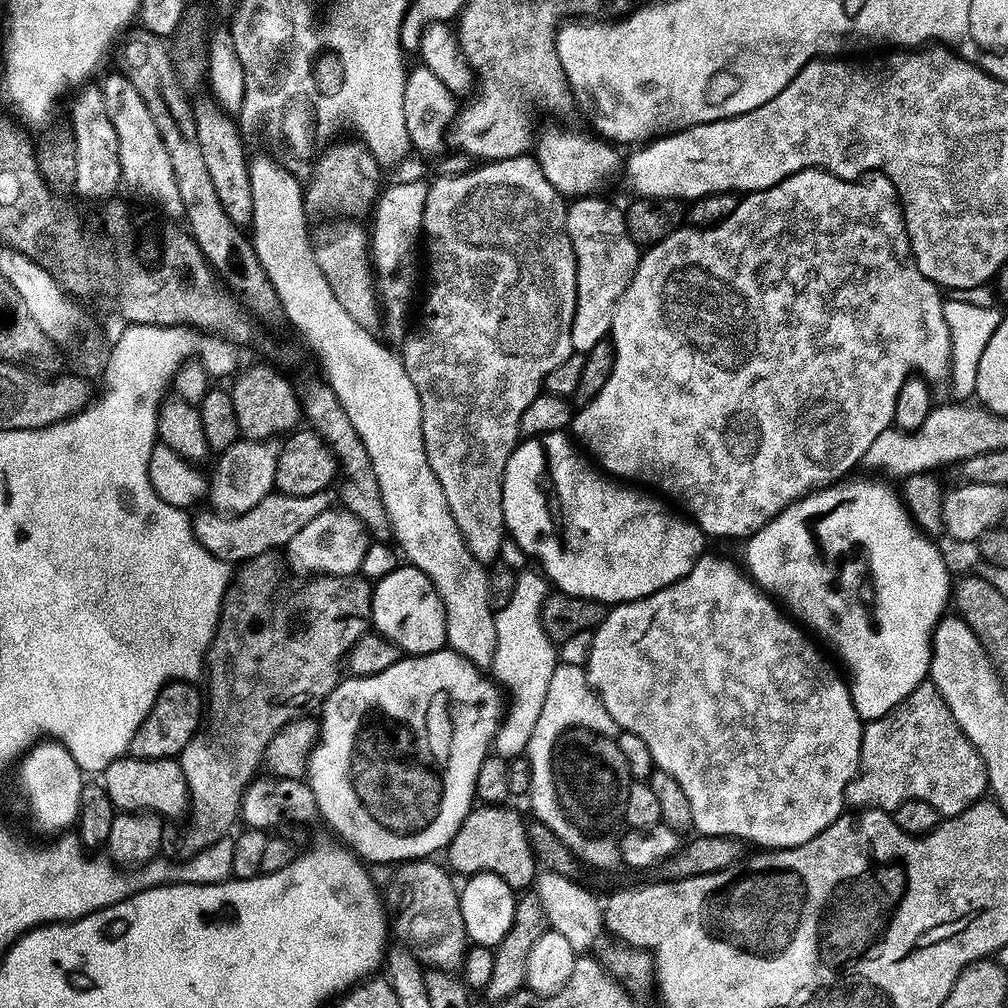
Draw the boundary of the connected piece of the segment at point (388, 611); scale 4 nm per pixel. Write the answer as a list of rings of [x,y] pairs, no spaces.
[[[397,567],[375,581],[371,589],[371,627],[383,638],[396,644],[401,653],[424,656],[427,652],[441,651],[448,639],[448,615],[444,612],[444,604],[436,587],[421,568],[404,567],[408,568]]]

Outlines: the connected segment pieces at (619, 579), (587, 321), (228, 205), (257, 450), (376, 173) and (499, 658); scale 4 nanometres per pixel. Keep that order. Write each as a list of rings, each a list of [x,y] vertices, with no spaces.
[[[563,431],[550,432],[539,441],[548,459],[548,472],[544,469],[542,453],[517,450],[510,454],[502,477],[507,535],[516,539],[522,551],[556,560],[556,565],[546,573],[547,579],[556,583],[568,598],[599,601],[609,606],[653,596],[658,589],[693,571],[697,567],[696,559],[704,552],[706,535],[703,529],[683,515],[667,512],[659,499],[648,494],[643,496],[632,486],[623,488],[623,483],[601,474],[587,459],[579,460],[577,445],[564,435]]]
[[[599,195],[581,196],[573,199],[567,205],[566,215],[562,221],[570,242],[573,244],[577,260],[577,298],[576,312],[572,316],[572,347],[577,353],[587,354],[598,342],[605,339],[612,330],[612,315],[617,302],[623,298],[632,279],[634,278],[640,257],[641,245],[637,244],[634,237],[627,230],[625,213],[608,200],[599,200]]]
[[[213,103],[195,107],[196,140],[205,159],[207,173],[218,193],[220,204],[227,216],[237,226],[249,225],[252,221],[253,192],[250,182],[249,157],[240,132],[229,113],[221,112]]]
[[[241,438],[219,453],[216,473],[212,476],[212,500],[220,514],[249,512],[262,498],[273,495],[281,441],[276,438]]]
[[[332,142],[319,153],[314,161],[316,169],[312,172],[312,181],[306,184],[304,207],[333,208],[344,216],[364,216],[373,211],[374,205],[382,191],[380,173],[382,167],[364,143],[336,144]]]
[[[520,572],[516,577],[515,588],[504,605],[501,605],[496,617],[496,642],[494,651],[493,679],[510,692],[512,708],[501,721],[493,737],[492,750],[506,761],[521,757],[527,748],[536,720],[542,710],[542,704],[548,692],[552,674],[558,663],[558,650],[542,624],[540,610],[546,596],[547,581],[532,572]]]

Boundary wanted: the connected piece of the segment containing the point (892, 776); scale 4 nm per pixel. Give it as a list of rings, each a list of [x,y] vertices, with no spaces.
[[[925,682],[918,685],[891,712],[863,725],[859,771],[856,773],[856,779],[848,785],[846,800],[856,810],[891,810],[904,800],[925,800],[938,809],[941,817],[947,818],[966,810],[988,791],[988,771],[984,768],[983,758],[976,753],[976,748],[958,726],[954,714],[942,698],[940,689],[931,682]]]

